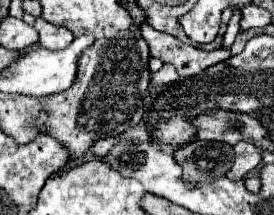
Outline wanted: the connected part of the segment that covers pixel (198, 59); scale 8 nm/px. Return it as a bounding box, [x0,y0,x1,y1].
[141,24,231,78]

